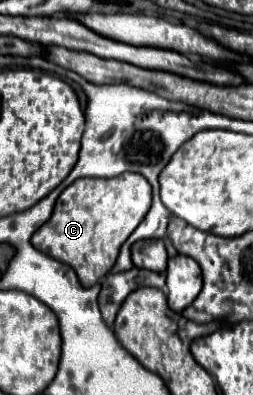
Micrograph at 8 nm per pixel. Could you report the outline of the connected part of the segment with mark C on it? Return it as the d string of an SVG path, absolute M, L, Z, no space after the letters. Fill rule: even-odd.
M122 173L114 179L76 179L66 187L50 219L32 235L32 245L70 265L84 287L96 285L114 265L120 245L144 219L152 203L152 187L142 175Z

